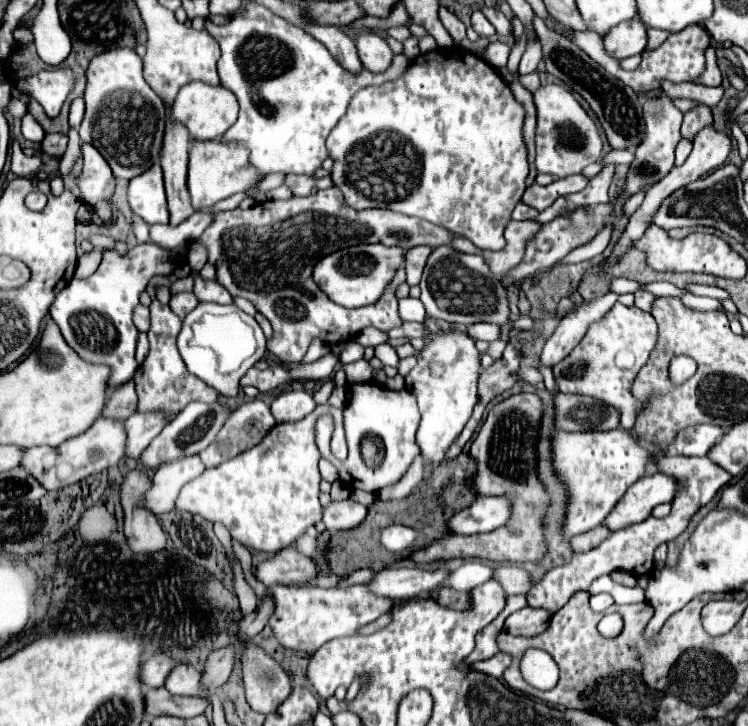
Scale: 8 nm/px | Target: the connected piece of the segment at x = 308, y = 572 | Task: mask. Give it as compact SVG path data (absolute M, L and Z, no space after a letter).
M284 548L272 560L264 560L258 566L256 578L270 586L272 582L282 584L306 584L320 574L316 562L296 548Z

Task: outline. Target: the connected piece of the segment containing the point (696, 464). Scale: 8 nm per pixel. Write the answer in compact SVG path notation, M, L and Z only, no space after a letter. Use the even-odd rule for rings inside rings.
M668 456L668 458L664 458L664 462L660 462L658 470L664 474L672 474L674 478L680 478L680 482L684 482L684 490L680 490L680 494L676 494L676 498L672 500L672 512L662 520L652 520L652 516L650 516L644 522L616 530L600 546L596 546L588 552L580 552L572 558L570 564L564 564L564 566L558 566L558 568L552 568L550 572L546 572L544 578L540 582L536 582L532 586L532 590L526 594L530 608L544 608L550 614L554 614L556 610L560 610L560 606L564 606L568 602L568 598L574 592L588 590L592 580L596 580L602 574L610 574L614 570L624 570L634 576L644 576L644 574L652 572L654 570L654 558L652 558L654 550L662 542L670 542L678 534L682 534L686 530L690 518L696 514L696 510L706 506L716 496L716 492L732 480L732 476L724 468L720 468L716 462L712 462L708 456L692 456L692 458Z

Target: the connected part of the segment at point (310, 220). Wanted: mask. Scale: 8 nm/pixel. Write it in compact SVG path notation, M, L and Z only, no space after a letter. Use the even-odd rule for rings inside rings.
M328 188L306 198L294 196L288 200L266 200L248 210L236 208L218 212L216 220L204 230L200 240L208 248L208 262L216 266L216 282L232 296L250 300L256 310L270 320L274 338L268 342L268 350L284 364L298 364L302 362L312 338L336 344L354 338L366 326L390 330L402 324L398 316L396 288L406 282L406 278L394 278L378 304L348 310L320 292L312 280L314 266L334 250L352 244L396 244L396 240L420 238L436 240L436 246L442 246L448 244L452 234L440 230L440 226L432 226L430 222L404 218L404 214L392 214L390 210L348 210L340 198L340 190Z

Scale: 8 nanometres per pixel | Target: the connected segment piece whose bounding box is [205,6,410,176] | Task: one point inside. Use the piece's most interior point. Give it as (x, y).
(292, 92)

